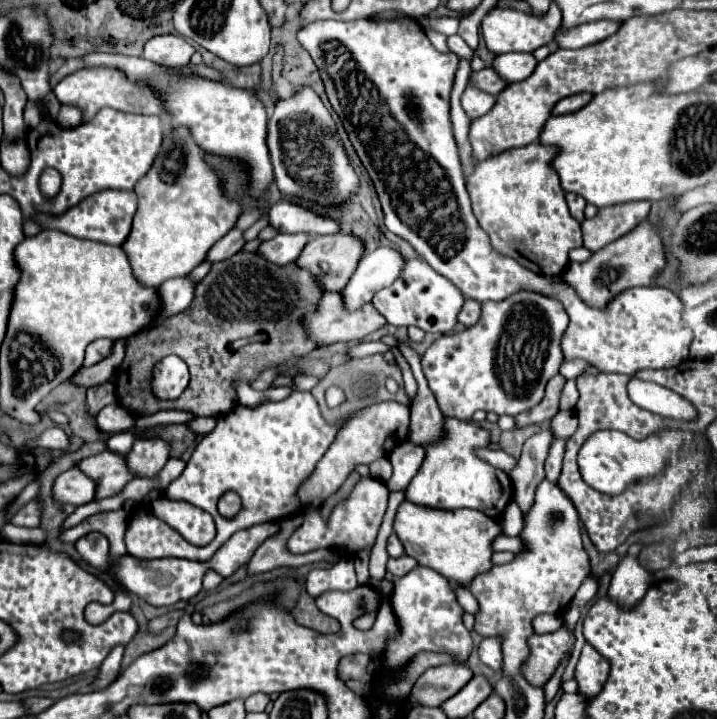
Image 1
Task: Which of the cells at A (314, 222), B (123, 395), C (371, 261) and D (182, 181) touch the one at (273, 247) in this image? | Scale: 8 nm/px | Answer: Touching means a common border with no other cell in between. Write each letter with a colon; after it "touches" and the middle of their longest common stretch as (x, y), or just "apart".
A: touches (294, 232)
B: touches (271, 261)
C: apart
D: apart

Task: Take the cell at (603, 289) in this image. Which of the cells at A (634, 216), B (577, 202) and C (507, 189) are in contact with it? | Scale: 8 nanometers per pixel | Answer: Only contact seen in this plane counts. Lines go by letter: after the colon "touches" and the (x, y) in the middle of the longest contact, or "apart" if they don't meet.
A: touches (620, 236)
B: apart
C: touches (565, 269)

